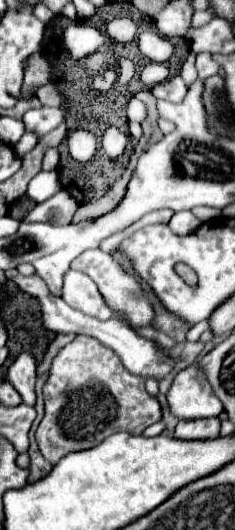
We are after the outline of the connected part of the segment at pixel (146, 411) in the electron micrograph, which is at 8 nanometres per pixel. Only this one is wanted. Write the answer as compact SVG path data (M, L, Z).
M76 336L56 354L42 394L46 412L36 430L36 442L52 464L68 452L100 444L114 432L138 436L146 426L160 420L160 404L146 394L144 378L130 374L112 350L90 336Z

